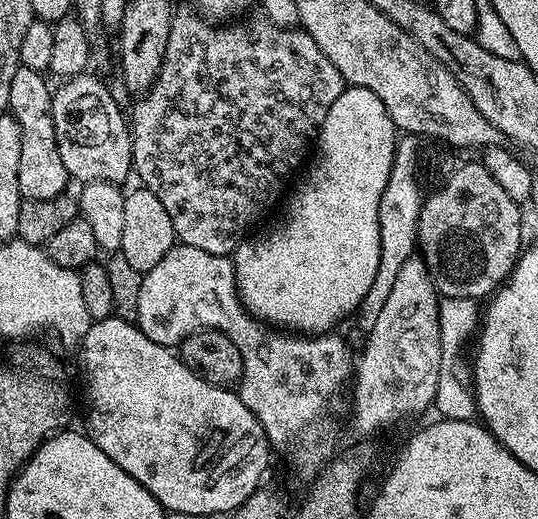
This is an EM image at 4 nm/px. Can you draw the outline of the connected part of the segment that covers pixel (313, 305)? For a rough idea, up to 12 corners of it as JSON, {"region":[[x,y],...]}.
{"region":[[349,85],[281,216],[231,256],[250,315],[312,337],[379,271],[397,126]]}

